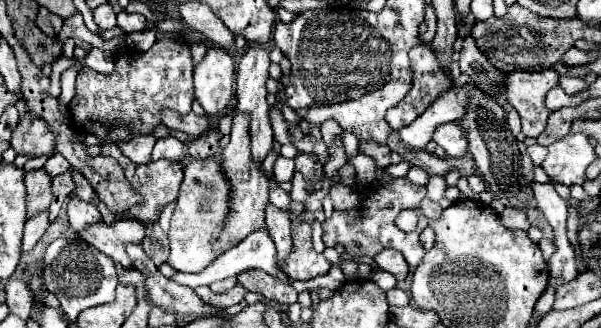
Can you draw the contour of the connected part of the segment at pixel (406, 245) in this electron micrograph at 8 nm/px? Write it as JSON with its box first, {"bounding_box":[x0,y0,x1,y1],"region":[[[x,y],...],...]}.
{"bounding_box":[322,140,428,268],"region":[[[360,140],[360,146],[358,146],[358,152],[360,154],[366,154],[370,156],[374,162],[376,162],[376,178],[374,182],[364,188],[362,196],[360,196],[360,202],[356,206],[356,216],[354,216],[354,222],[348,222],[348,212],[334,212],[328,220],[324,220],[322,228],[324,228],[324,244],[326,246],[336,246],[336,244],[342,244],[346,248],[346,252],[354,258],[360,258],[360,256],[376,256],[378,252],[382,252],[384,248],[394,248],[398,250],[406,262],[410,264],[410,268],[416,268],[422,260],[422,256],[426,254],[426,250],[422,248],[418,236],[420,232],[428,226],[428,218],[420,214],[420,220],[418,220],[418,228],[410,234],[402,232],[396,228],[394,220],[396,216],[404,210],[404,208],[414,208],[414,210],[420,210],[422,206],[422,200],[426,196],[426,188],[424,186],[418,186],[406,178],[394,178],[390,174],[386,174],[386,168],[392,164],[390,162],[390,148],[388,146],[382,146],[382,144],[374,144],[374,140]]]}

